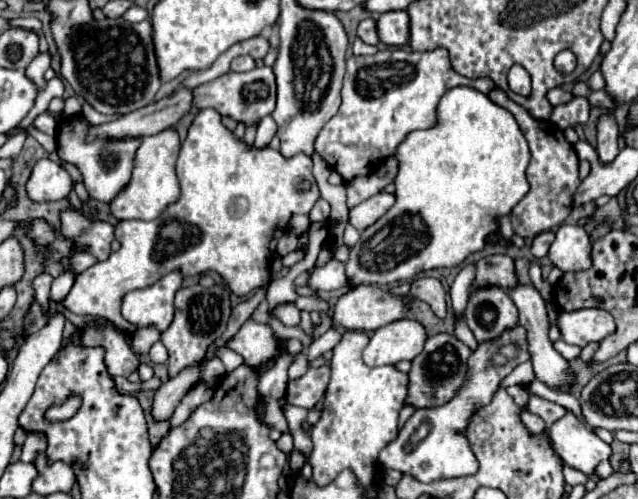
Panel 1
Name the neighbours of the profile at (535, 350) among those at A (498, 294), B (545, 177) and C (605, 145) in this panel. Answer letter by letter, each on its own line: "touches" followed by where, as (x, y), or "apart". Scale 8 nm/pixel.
A: touches (515, 305)
B: apart
C: apart

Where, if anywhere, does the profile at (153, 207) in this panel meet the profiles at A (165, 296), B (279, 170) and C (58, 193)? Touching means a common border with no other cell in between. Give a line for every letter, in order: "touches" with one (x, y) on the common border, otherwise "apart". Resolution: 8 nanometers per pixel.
A: apart
B: touches (168, 203)
C: apart

